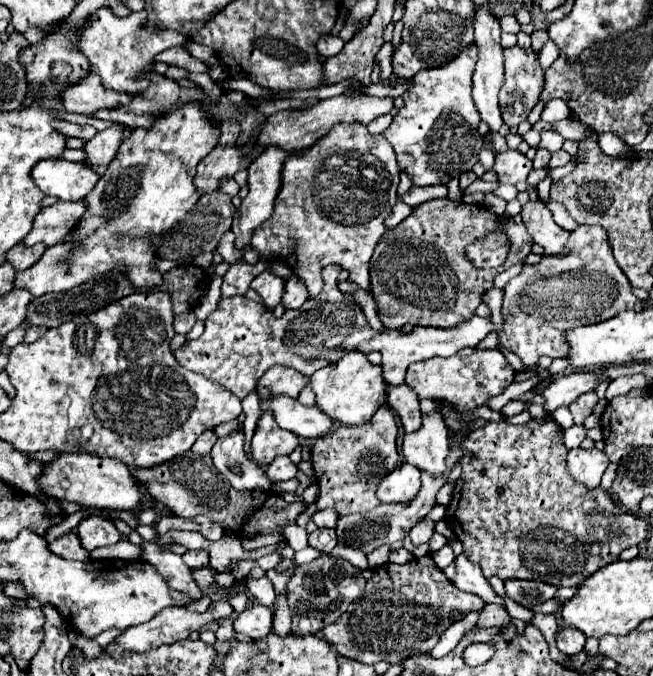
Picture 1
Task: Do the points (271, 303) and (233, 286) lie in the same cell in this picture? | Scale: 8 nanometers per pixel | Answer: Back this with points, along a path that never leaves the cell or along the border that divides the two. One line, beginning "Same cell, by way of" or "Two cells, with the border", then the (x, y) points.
Two cells, with the border (251, 288), (250, 284), (252, 283), (252, 280), (256, 278), (258, 274), (261, 274), (264, 270), (269, 269)

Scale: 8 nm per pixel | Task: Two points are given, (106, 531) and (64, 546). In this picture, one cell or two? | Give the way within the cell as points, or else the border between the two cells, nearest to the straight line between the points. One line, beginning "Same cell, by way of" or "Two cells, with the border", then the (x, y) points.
Two cells, with the border (76, 531), (78, 538), (80, 538), (82, 546), (89, 553), (91, 553)

